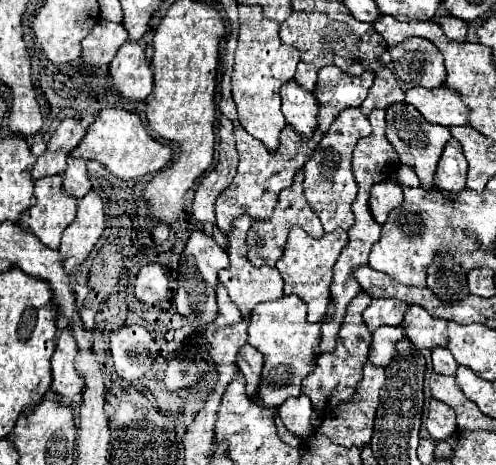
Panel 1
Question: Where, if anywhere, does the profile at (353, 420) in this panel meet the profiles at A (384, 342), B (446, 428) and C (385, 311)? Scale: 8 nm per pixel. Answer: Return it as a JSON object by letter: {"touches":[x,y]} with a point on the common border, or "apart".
{"A":{"touches":[375,363]},"B":"apart","C":"apart"}

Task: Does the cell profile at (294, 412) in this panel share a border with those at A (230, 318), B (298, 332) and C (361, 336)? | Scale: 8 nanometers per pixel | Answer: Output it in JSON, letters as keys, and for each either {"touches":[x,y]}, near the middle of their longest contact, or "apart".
{"A":"apart","B":{"touches":[288,398]},"C":{"touches":[308,397]}}

